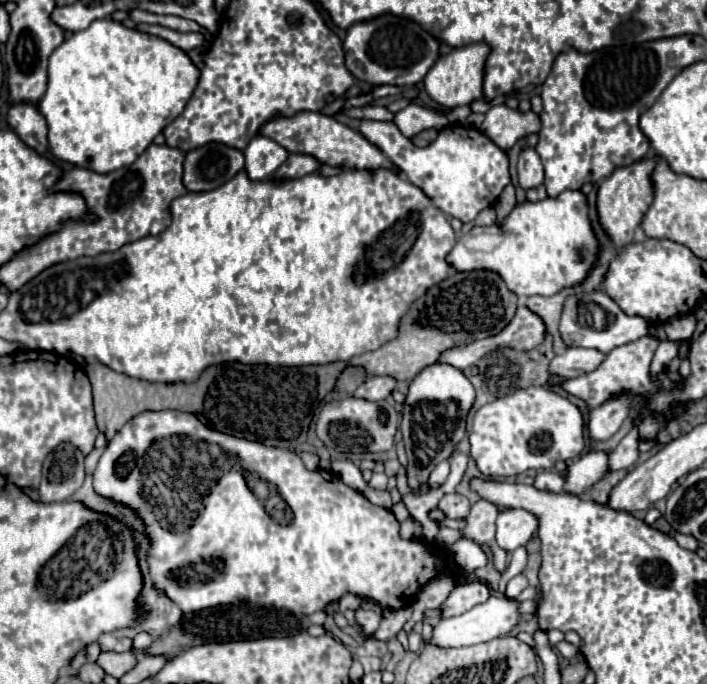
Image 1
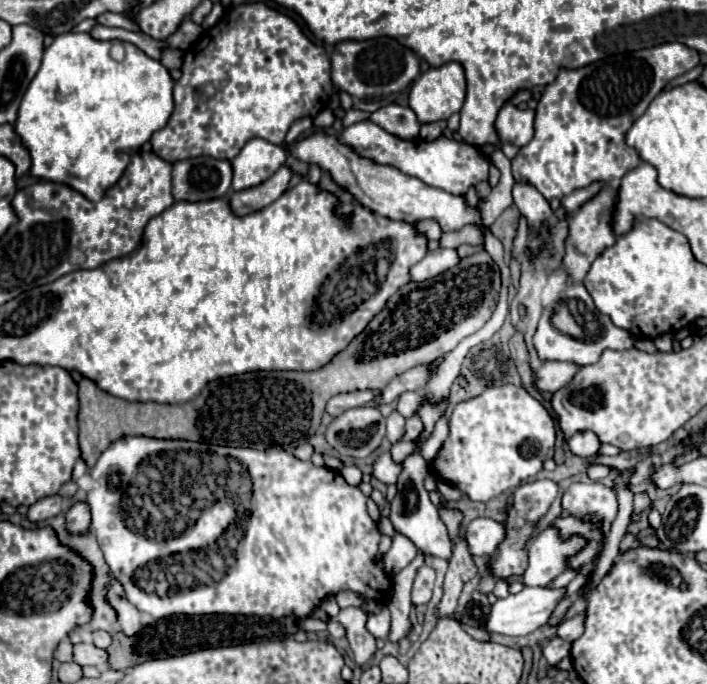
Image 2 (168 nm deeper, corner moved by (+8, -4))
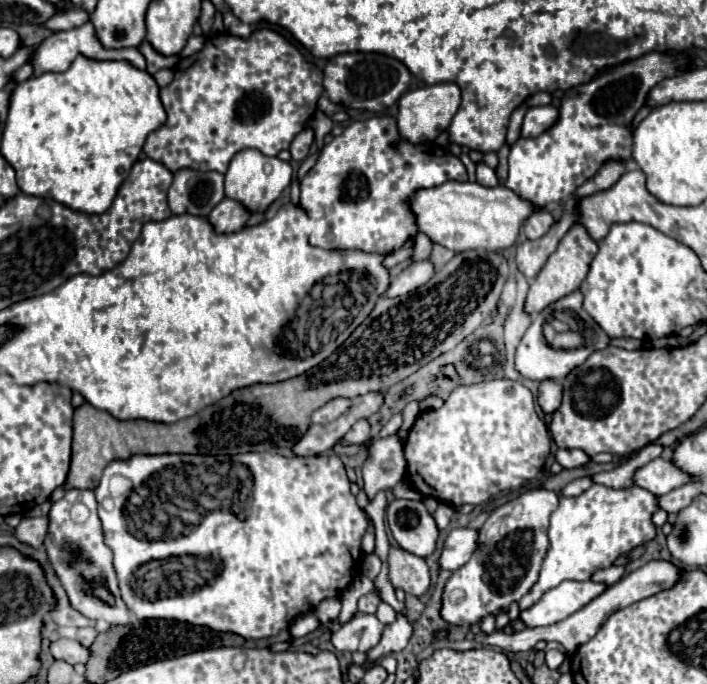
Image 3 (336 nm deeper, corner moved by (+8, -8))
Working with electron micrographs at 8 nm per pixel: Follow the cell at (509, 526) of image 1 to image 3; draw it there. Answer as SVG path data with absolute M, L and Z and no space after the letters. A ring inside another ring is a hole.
M464 527L450 531L448 539L444 541L442 555L440 555L440 569L456 571L466 565L472 553L478 549L478 531Z

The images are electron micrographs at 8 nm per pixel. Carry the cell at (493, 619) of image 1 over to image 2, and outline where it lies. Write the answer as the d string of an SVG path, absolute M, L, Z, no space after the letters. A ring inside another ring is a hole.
M524 587L524 591L520 591L516 595L508 595L506 599L498 599L490 607L490 613L484 613L482 607L474 605L472 611L470 611L470 617L484 631L502 633L502 635L528 635L528 633L536 631L538 627L542 627L548 621L548 617L556 609L556 605L564 599L564 595L566 595L566 587L560 587L560 589L550 589L550 587Z

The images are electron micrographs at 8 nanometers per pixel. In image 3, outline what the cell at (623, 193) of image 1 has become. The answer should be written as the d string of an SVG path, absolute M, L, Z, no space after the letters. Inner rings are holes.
M574 223L572 229L558 243L558 249L550 255L550 259L546 261L546 265L538 273L536 281L530 285L530 291L526 297L526 313L530 313L530 315L538 313L544 307L548 307L550 303L554 303L556 299L576 291L582 285L582 281L586 279L588 267L590 267L596 251L598 251L598 243L588 235L586 227L582 223Z

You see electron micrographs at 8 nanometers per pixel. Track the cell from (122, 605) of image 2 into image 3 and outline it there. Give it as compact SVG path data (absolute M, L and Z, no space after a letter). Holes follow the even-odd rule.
M68 489L66 495L56 501L48 513L50 529L46 537L48 559L52 561L62 585L68 591L70 603L76 611L90 619L102 619L110 625L126 625L130 621L128 607L124 605L116 573L112 567L112 551L102 539L102 527L96 513L94 491ZM82 509L82 513L80 513Z

